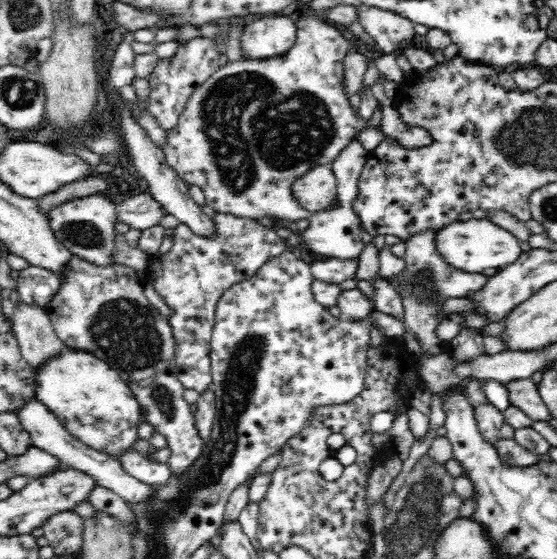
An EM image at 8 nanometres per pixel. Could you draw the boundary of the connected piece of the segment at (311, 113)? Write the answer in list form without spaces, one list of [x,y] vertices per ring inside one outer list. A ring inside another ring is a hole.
[[[301,16],[297,18],[295,25],[295,43],[281,57],[271,58],[267,62],[257,62],[256,60],[245,60],[243,58],[235,62],[224,61],[217,72],[214,72],[207,81],[195,89],[179,116],[177,126],[166,132],[165,142],[163,142],[161,148],[167,164],[187,184],[199,186],[205,194],[206,205],[211,206],[216,212],[233,214],[233,216],[239,218],[281,218],[281,220],[291,220],[291,222],[308,218],[312,212],[305,210],[294,197],[293,183],[299,181],[301,177],[305,176],[305,173],[316,166],[331,165],[339,156],[339,153],[345,150],[349,143],[355,140],[361,130],[368,125],[368,120],[361,119],[361,115],[353,110],[353,106],[349,103],[348,90],[346,90],[345,58],[350,50],[351,42],[337,28],[330,26],[327,21],[319,20],[318,17],[315,18],[315,16]]]

